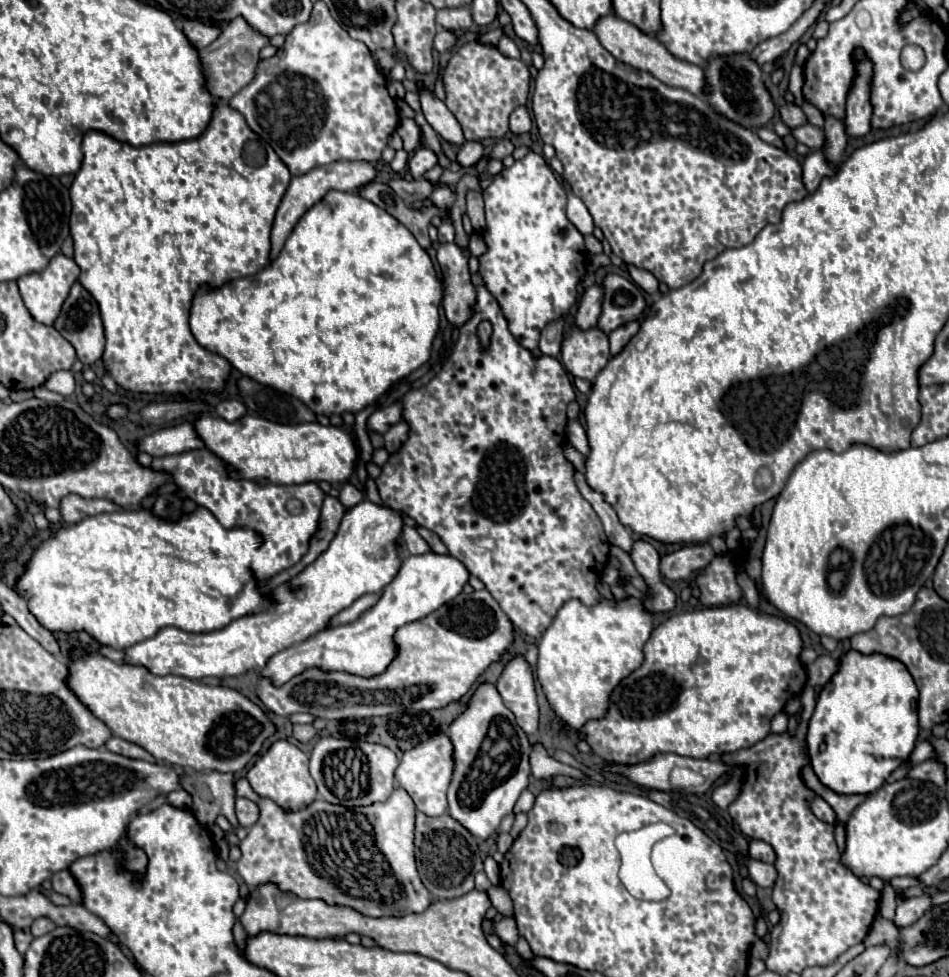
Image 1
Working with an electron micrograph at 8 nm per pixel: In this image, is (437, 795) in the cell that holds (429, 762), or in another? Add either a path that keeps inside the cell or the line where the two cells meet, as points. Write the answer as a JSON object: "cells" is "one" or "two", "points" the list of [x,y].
{"cells":"one","points":[[425,775]]}

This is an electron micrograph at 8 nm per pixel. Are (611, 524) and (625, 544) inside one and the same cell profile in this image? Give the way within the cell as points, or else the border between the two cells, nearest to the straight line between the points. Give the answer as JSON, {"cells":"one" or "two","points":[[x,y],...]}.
{"cells":"one","points":[[622,533]]}

